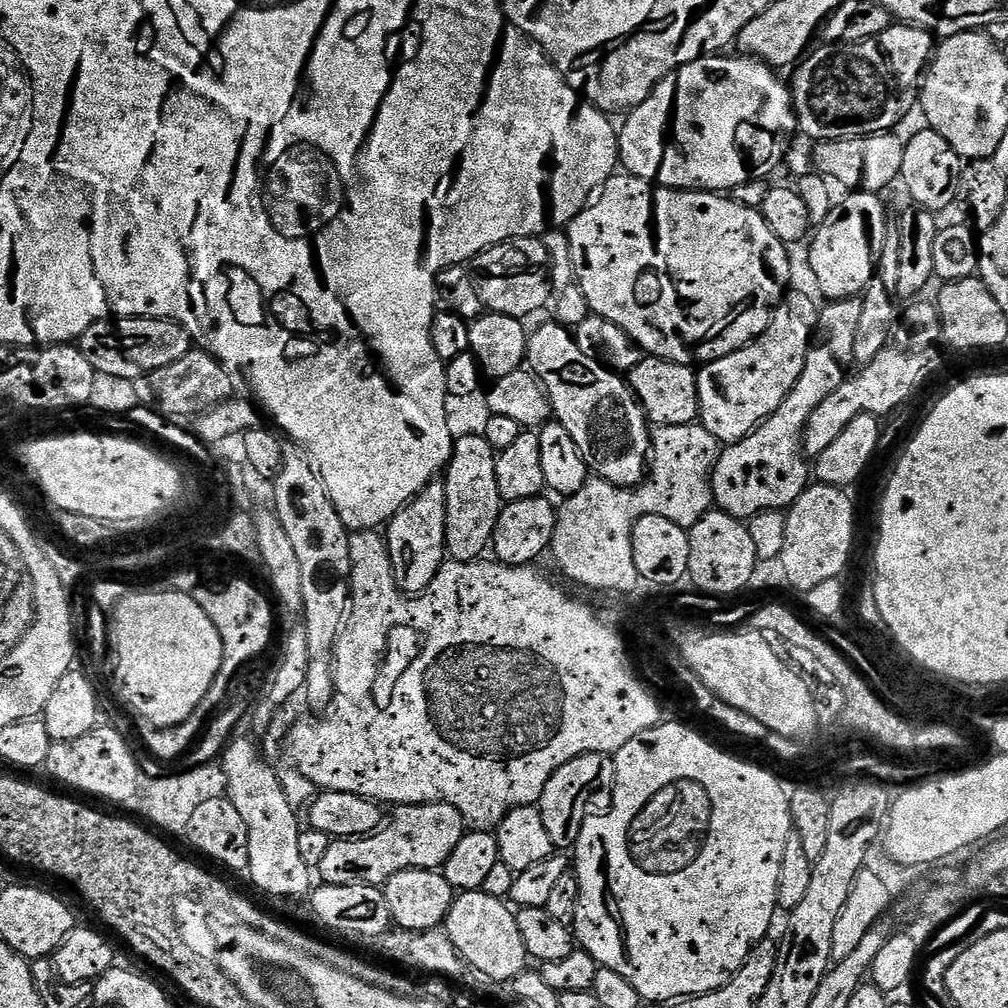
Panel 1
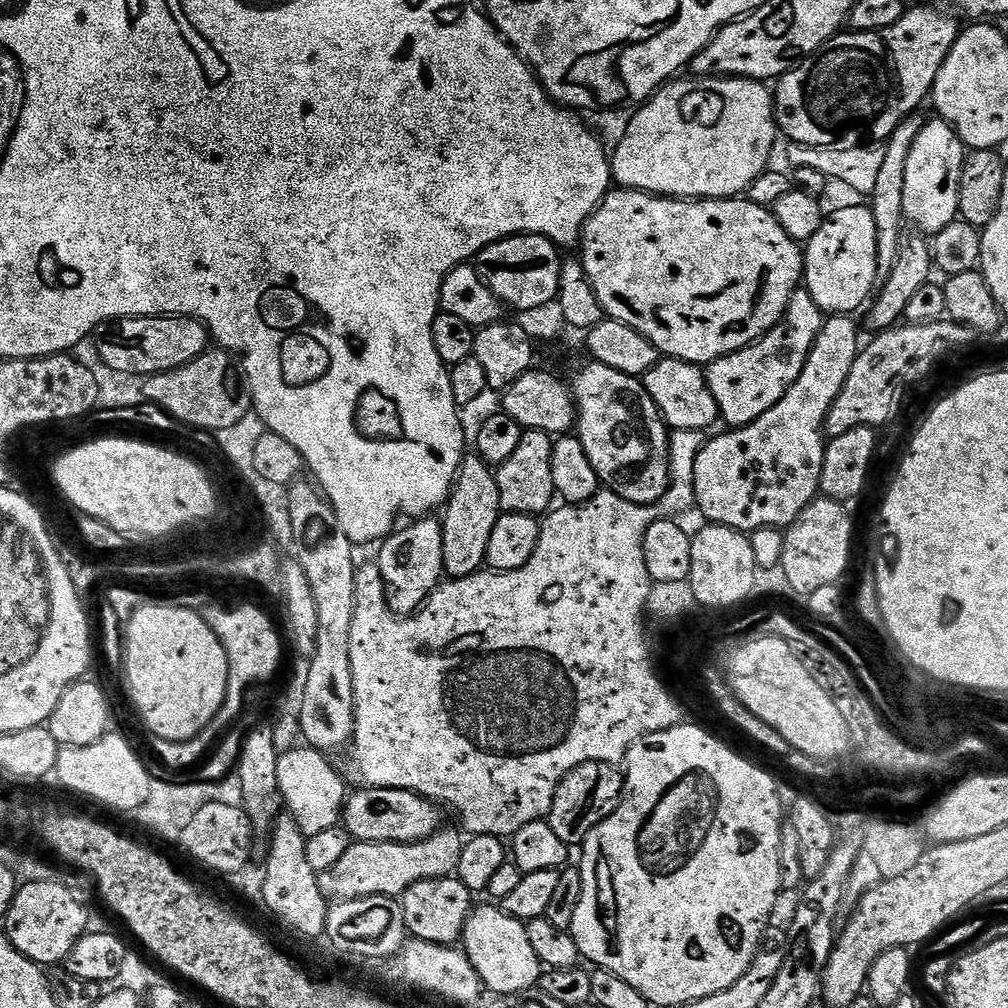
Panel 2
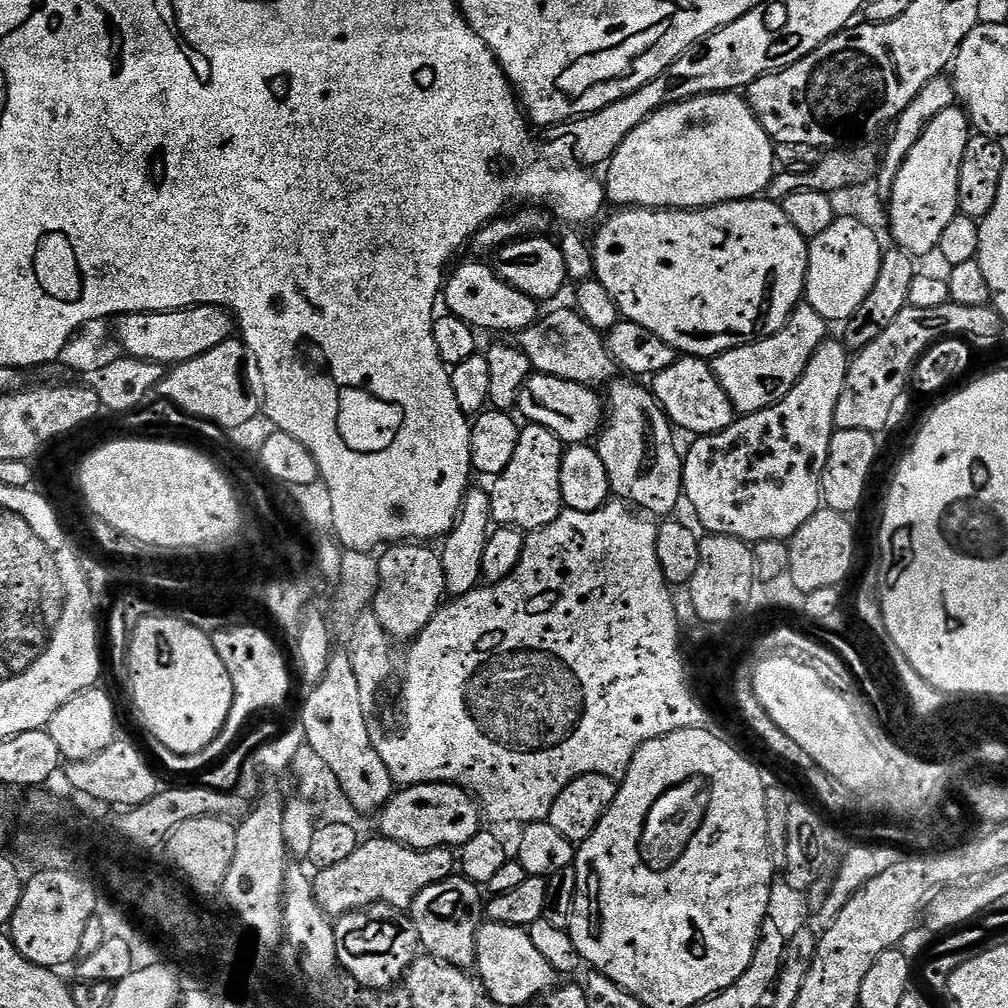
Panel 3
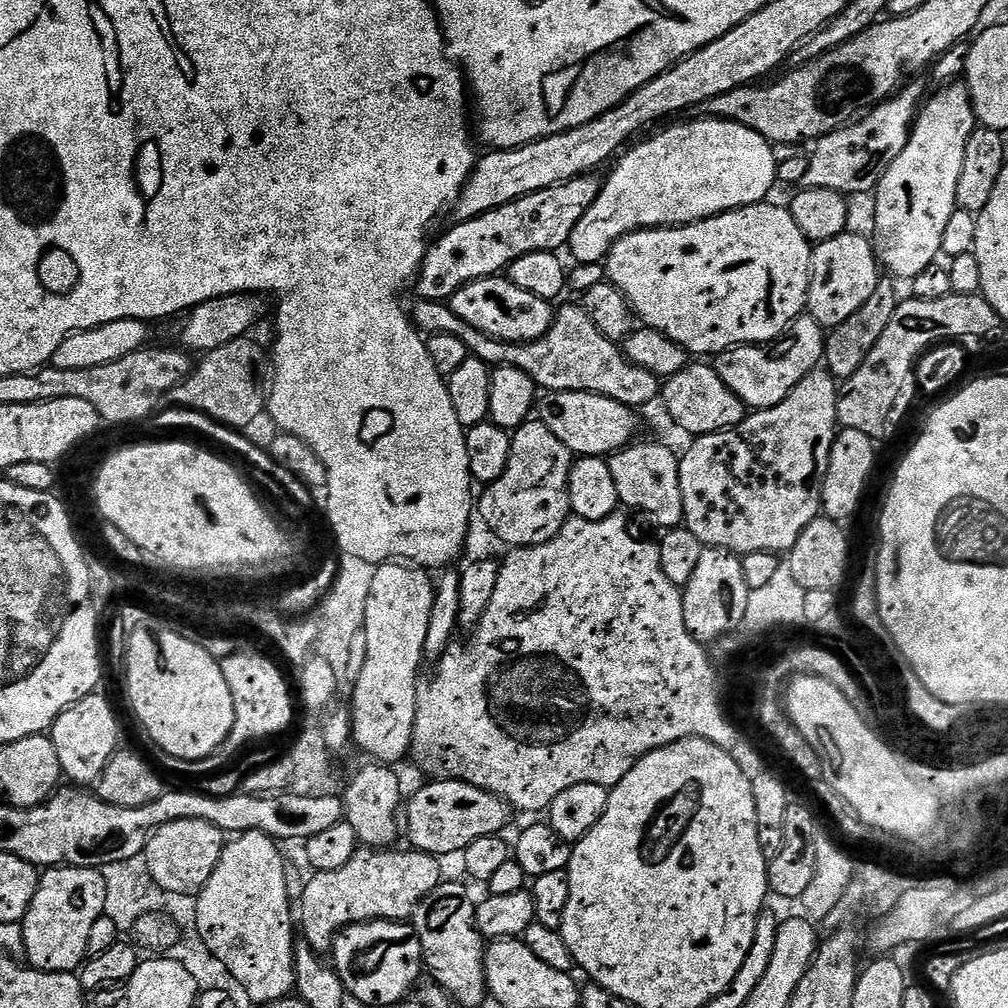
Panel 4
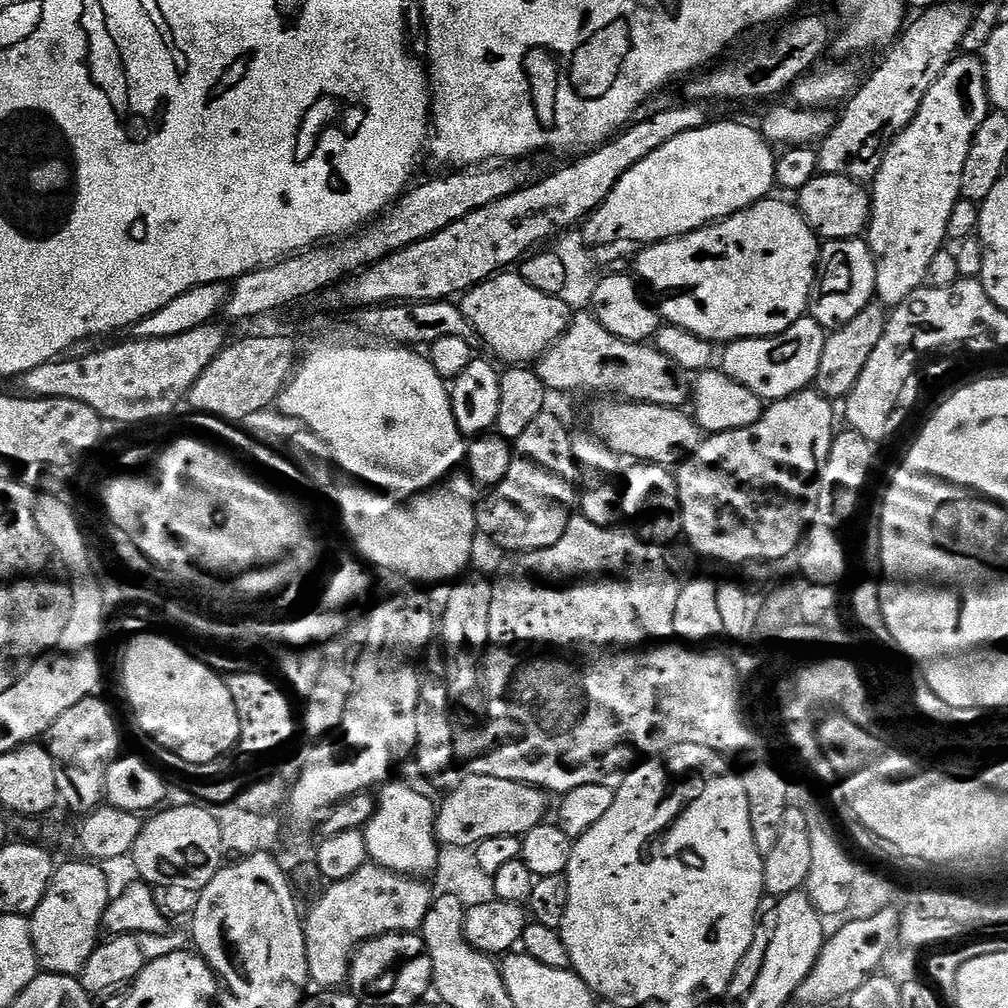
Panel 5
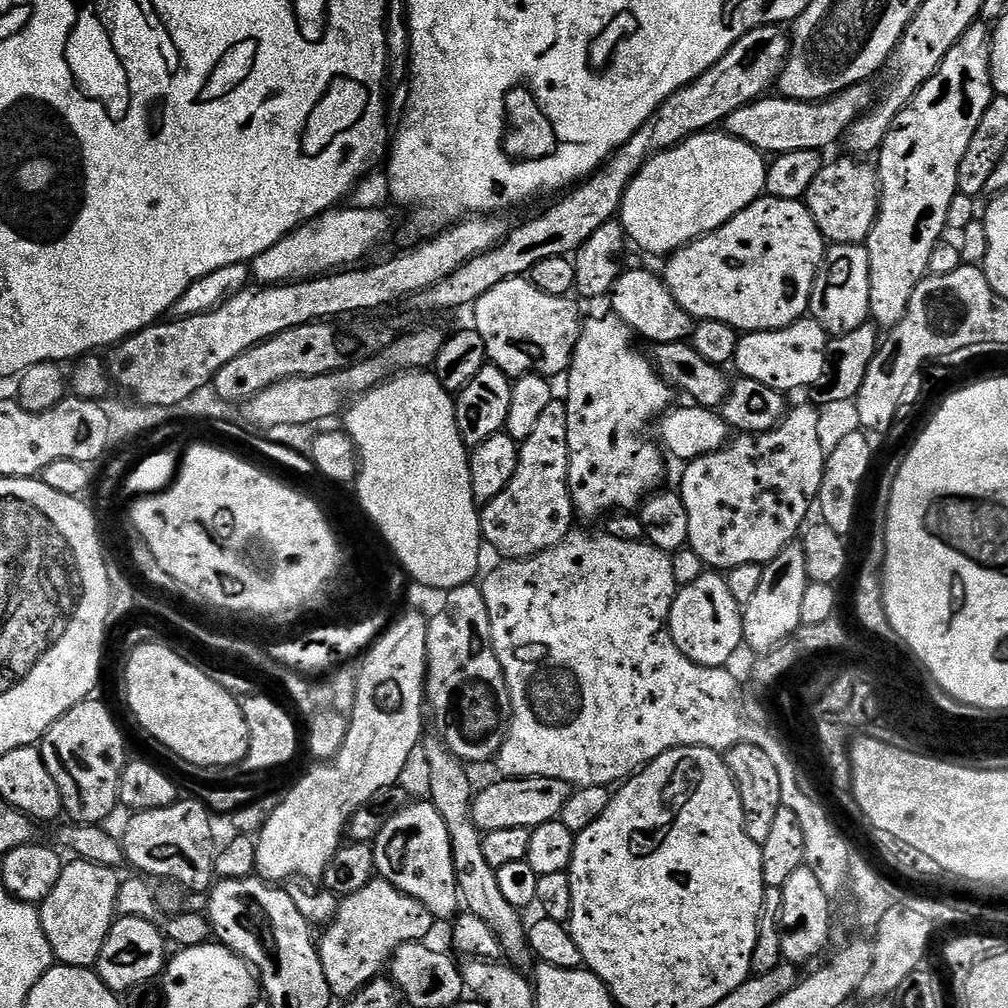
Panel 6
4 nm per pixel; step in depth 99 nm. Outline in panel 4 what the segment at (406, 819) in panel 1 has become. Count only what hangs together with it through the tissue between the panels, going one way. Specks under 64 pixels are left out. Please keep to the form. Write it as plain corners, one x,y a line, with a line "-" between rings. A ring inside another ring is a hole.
362,846
342,870
317,872
303,885
300,904
298,900
298,928
303,941
315,952
331,953
336,937
352,924
369,924
371,920
411,921
422,898
441,884
441,861
437,857
415,850
392,851
396,850

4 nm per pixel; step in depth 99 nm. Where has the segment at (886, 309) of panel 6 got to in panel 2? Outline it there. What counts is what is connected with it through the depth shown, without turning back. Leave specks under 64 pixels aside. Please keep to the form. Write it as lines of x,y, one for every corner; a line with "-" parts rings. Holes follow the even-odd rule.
932,118
914,138
910,158
906,158
906,186
902,190
904,219
915,231
935,234
946,230
960,214
958,190
966,149
956,131
944,120

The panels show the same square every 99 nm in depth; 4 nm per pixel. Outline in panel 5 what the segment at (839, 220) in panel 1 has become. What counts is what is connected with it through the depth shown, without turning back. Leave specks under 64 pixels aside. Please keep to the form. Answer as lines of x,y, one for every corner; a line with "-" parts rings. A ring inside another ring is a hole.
867,239
829,240
821,247
820,263
816,266
816,286
807,315
825,330
841,328
861,310
873,303
876,295
876,267

